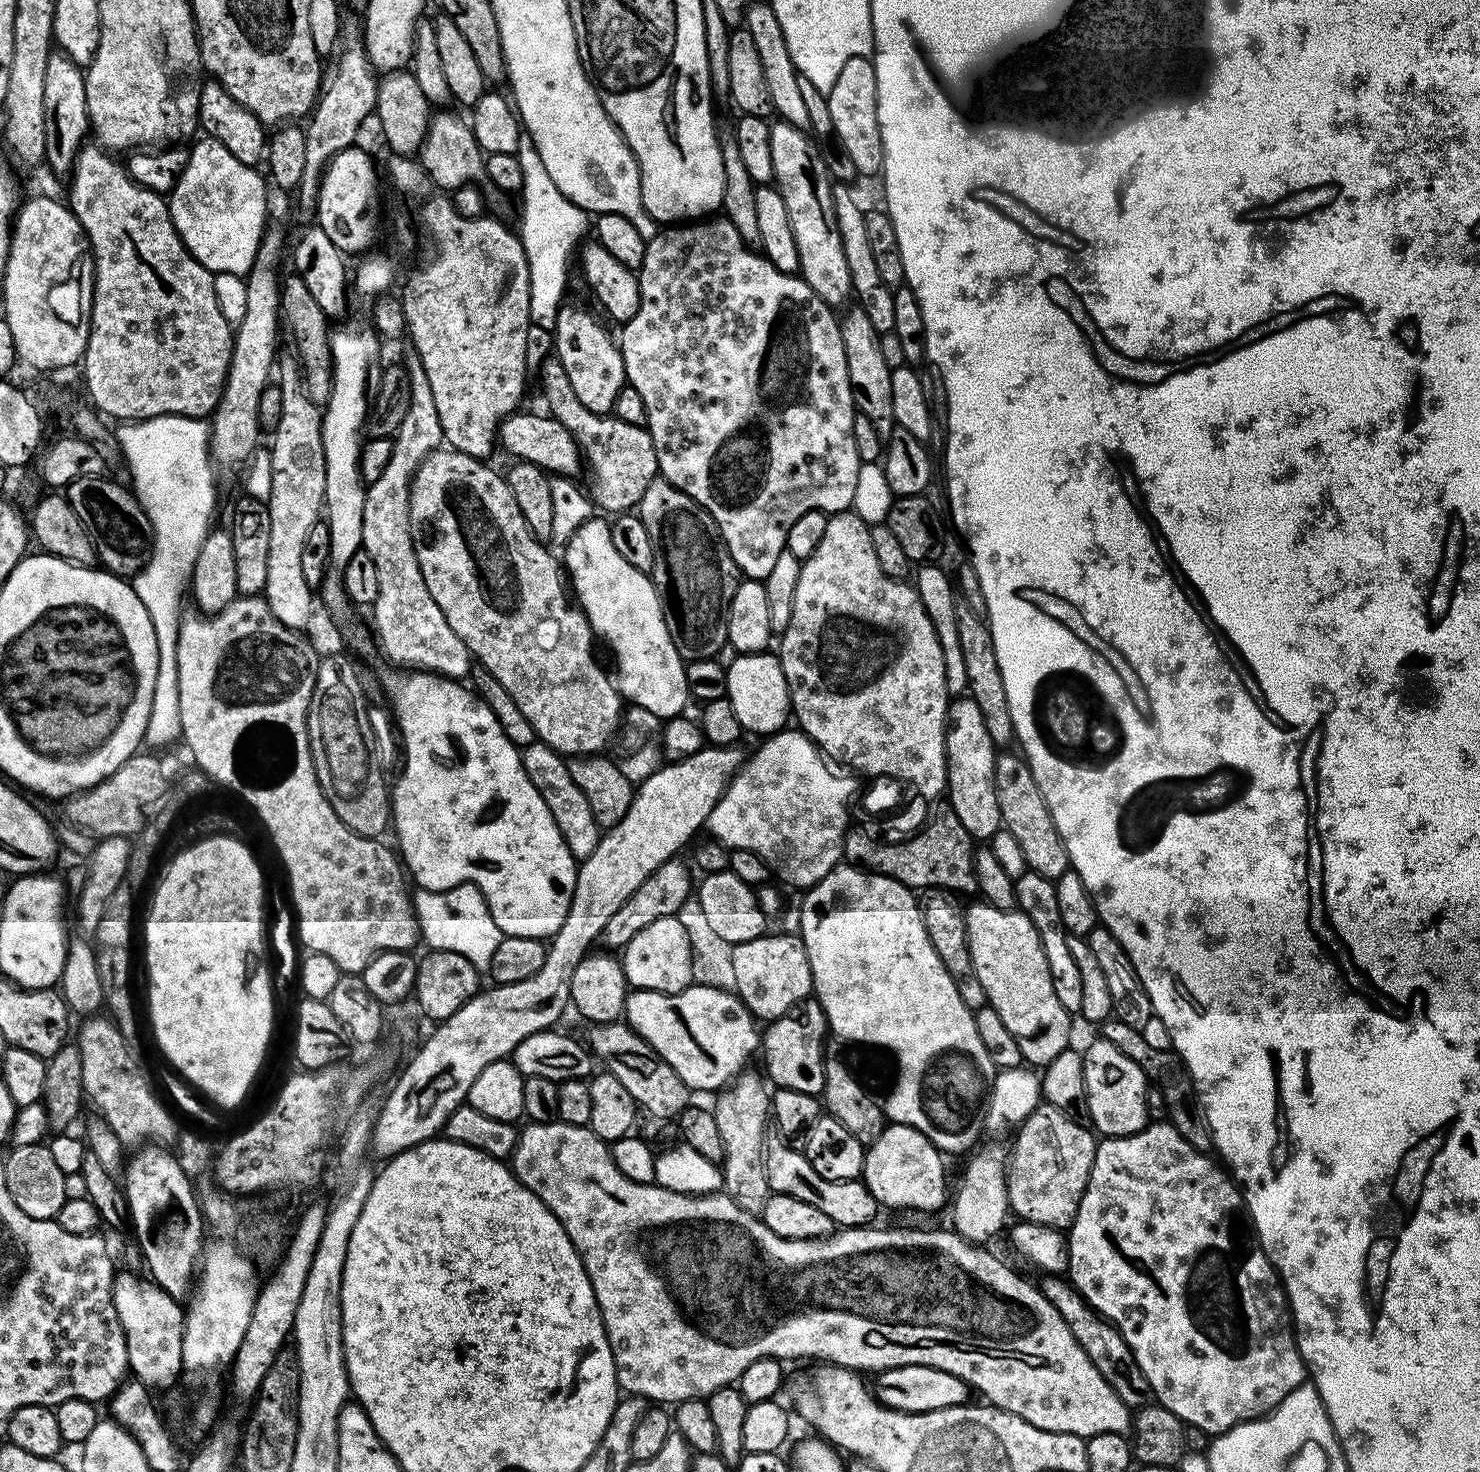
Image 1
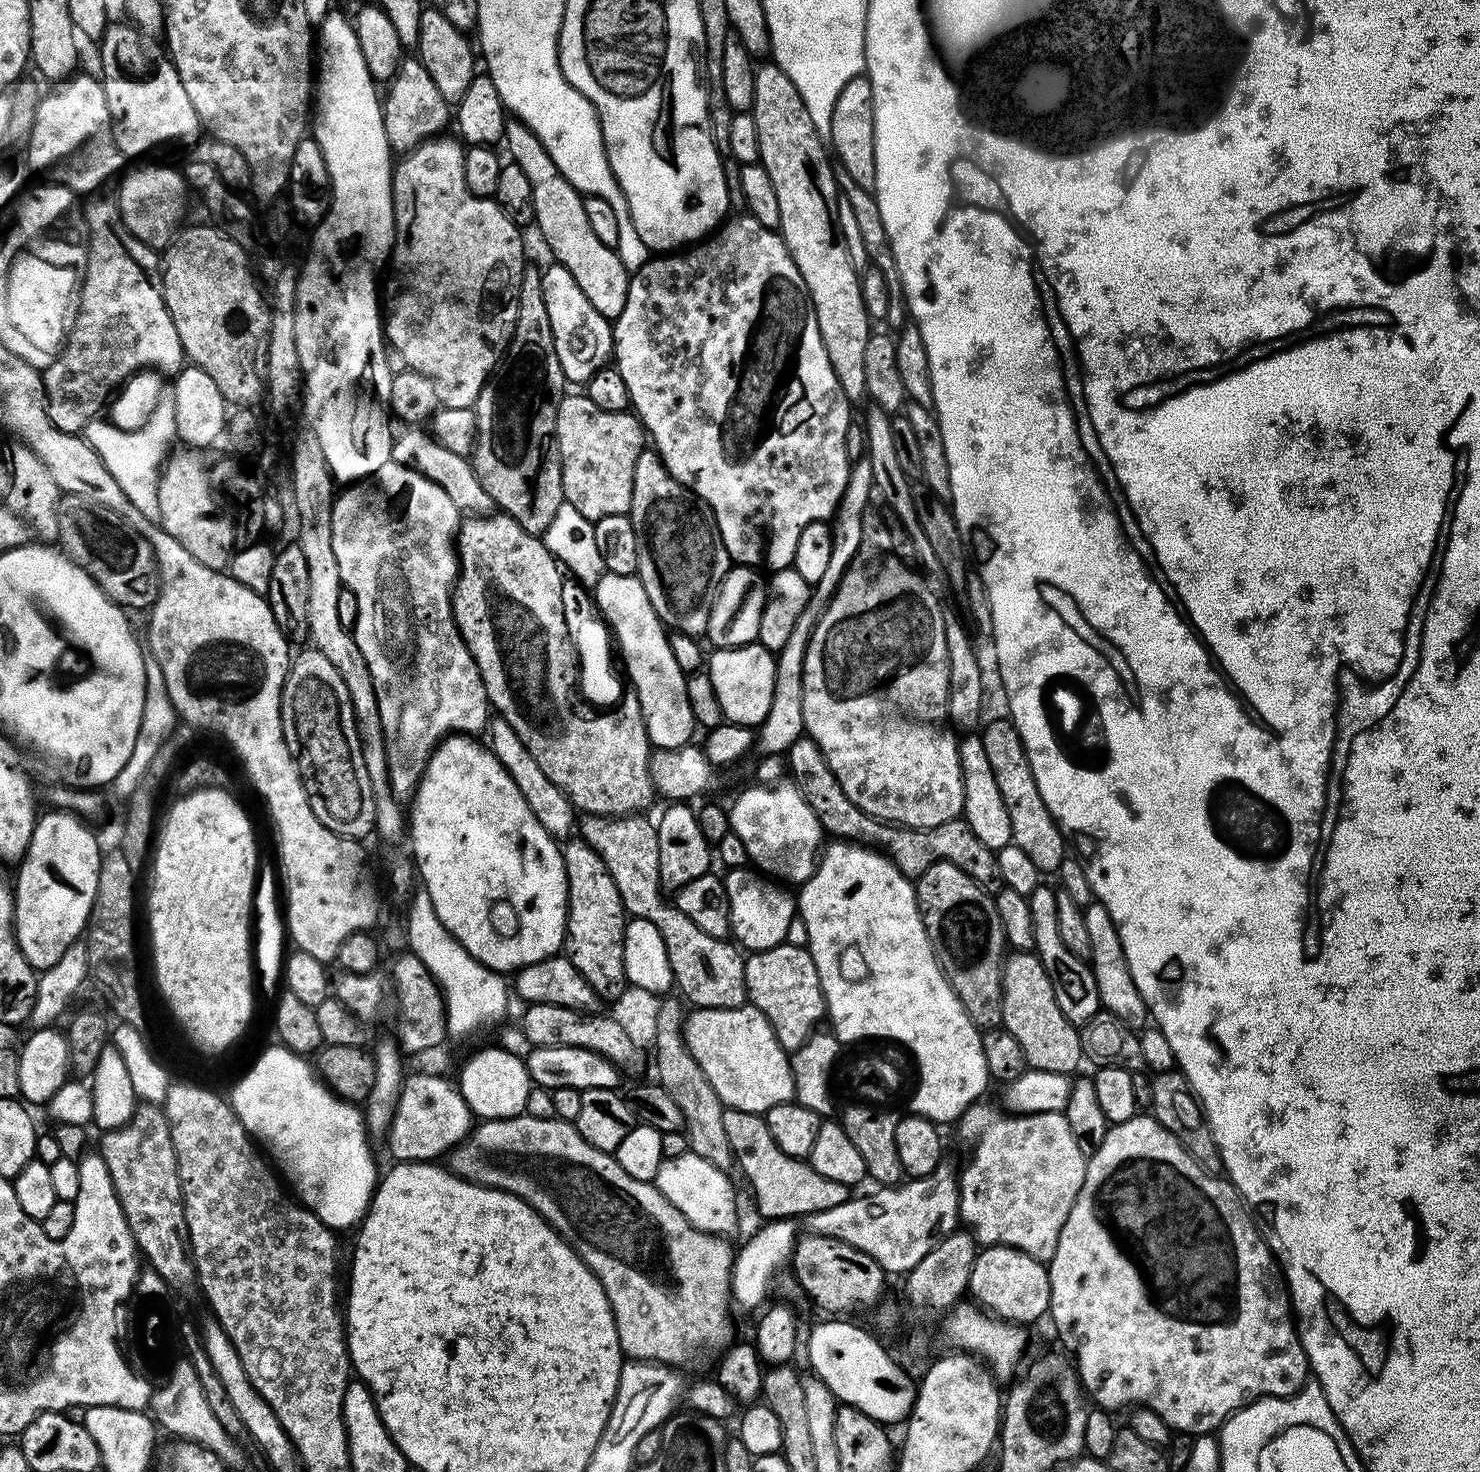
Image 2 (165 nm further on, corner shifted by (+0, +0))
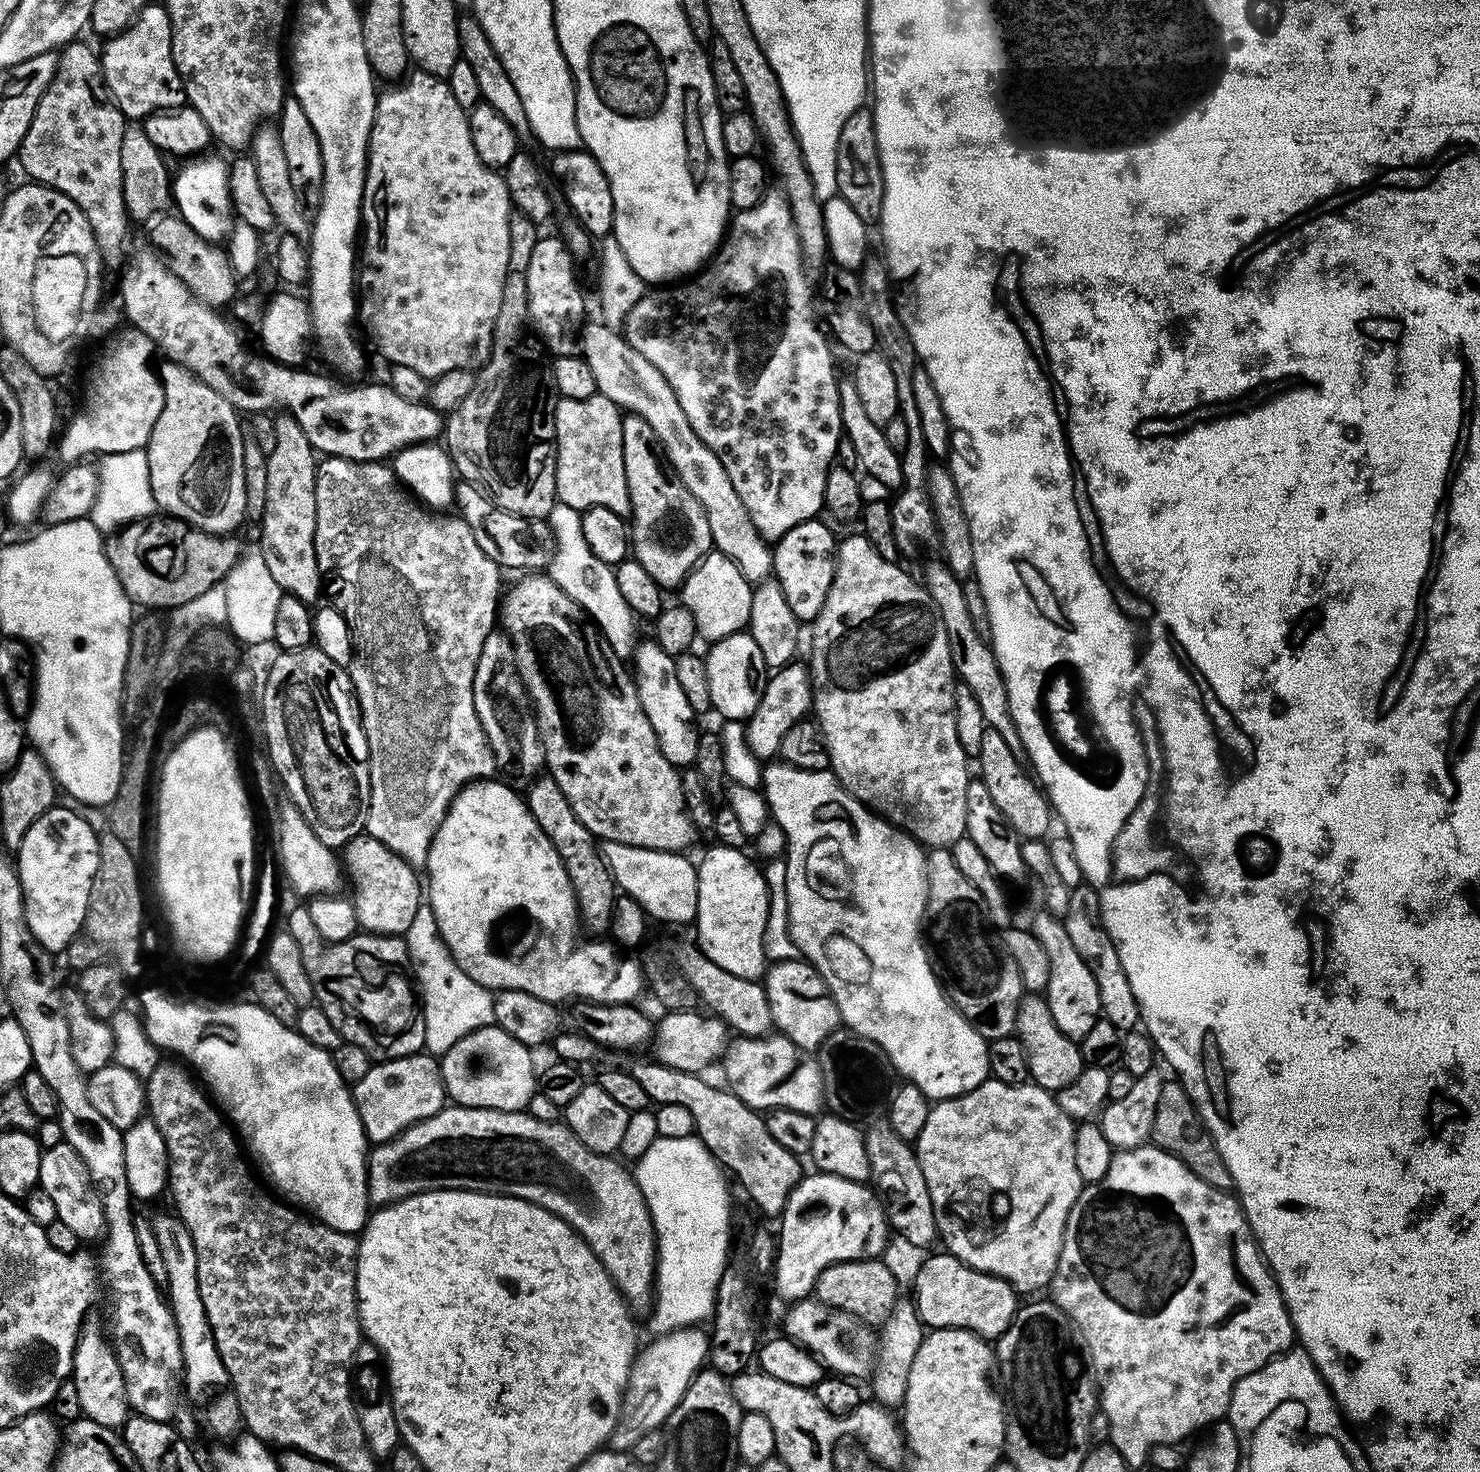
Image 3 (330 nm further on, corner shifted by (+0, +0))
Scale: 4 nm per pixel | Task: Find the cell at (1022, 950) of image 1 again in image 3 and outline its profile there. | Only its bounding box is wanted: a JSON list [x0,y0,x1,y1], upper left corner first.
[1015,994,1086,1093]

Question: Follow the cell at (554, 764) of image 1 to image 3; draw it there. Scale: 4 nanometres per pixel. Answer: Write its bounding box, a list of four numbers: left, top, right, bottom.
[474,630,545,782]

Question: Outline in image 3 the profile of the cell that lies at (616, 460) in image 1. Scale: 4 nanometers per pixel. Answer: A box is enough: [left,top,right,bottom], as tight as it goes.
[556,395,632,517]

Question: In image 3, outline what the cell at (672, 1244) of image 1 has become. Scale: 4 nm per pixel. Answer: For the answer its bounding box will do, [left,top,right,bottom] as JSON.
[368,1106,656,1309]

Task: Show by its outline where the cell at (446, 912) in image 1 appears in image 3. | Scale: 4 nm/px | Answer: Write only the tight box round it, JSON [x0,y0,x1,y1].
[406,906,494,1058]

